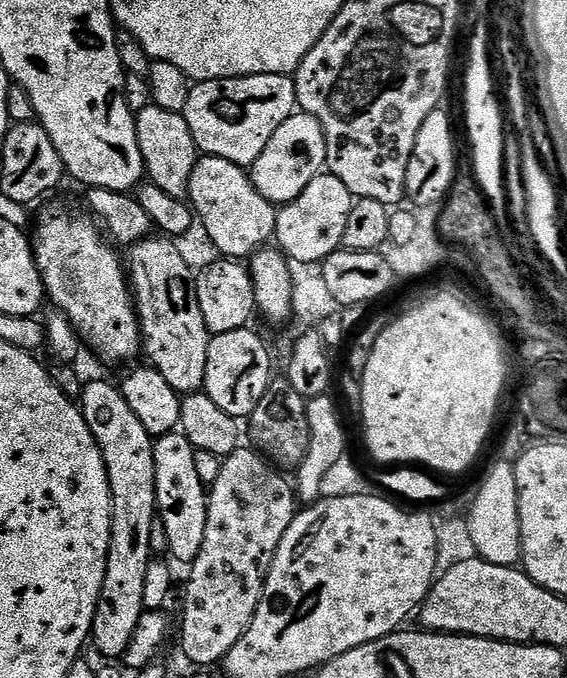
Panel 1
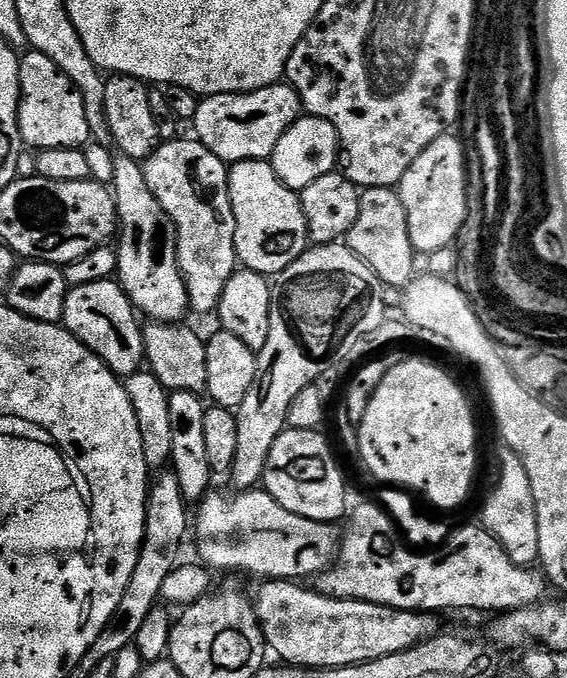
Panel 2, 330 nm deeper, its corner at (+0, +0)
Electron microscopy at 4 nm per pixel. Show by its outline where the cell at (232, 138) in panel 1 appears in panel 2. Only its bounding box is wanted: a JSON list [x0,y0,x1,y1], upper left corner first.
[195,82,302,165]

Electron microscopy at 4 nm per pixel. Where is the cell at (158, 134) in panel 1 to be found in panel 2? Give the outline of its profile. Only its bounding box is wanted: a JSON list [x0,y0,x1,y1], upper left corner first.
[143,138,238,313]

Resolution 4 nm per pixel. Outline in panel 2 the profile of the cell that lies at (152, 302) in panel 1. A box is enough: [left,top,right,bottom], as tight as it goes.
[110,154,190,324]

